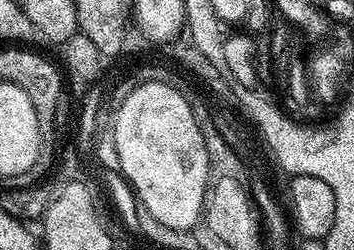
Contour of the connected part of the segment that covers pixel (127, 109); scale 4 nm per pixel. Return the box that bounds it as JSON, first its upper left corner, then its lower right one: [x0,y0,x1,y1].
[113,81,209,231]

